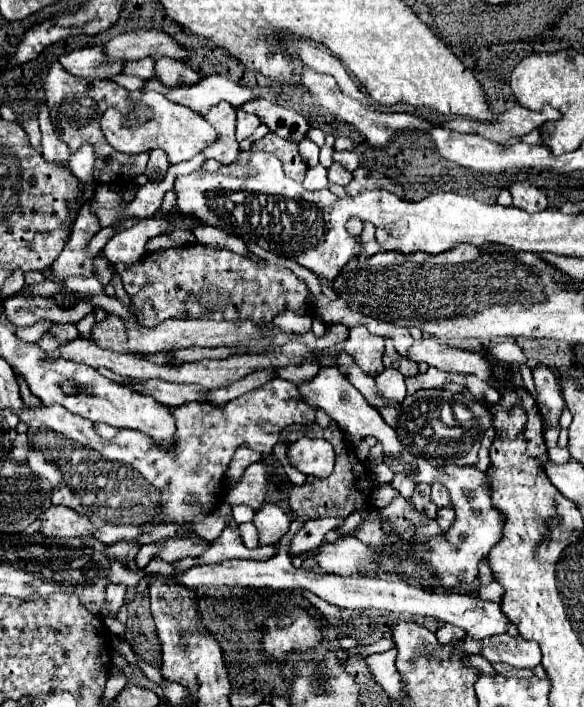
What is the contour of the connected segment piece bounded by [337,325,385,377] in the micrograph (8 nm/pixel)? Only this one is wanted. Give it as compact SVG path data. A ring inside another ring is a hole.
M357 325L349 329L349 339L337 345L337 349L347 351L367 375L377 377L385 369L381 363L383 345L385 345L383 337L375 337L367 331L365 325Z

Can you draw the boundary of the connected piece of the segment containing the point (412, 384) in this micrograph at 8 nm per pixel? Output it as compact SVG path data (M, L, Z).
M429 367L427 373L419 373L407 379L407 395L413 395L419 389L441 389L445 383L464 384L465 375L453 373L441 373L435 367Z

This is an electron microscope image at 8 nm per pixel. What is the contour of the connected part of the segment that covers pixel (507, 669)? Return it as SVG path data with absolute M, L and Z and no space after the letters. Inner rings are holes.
M493 663L493 669L503 677L531 677L533 675L531 669L515 669L507 663Z

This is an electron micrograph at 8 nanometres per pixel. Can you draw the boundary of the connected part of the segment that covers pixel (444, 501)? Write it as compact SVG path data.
M435 483L433 485L433 491L431 491L431 501L437 505L437 507L449 507L449 493L443 485Z

